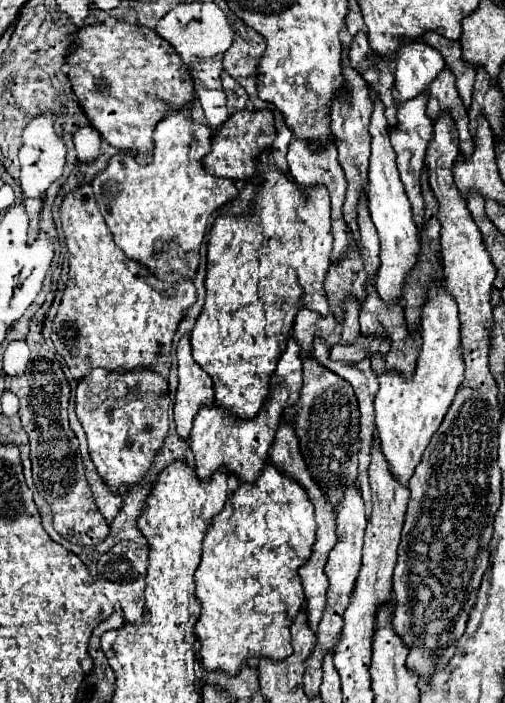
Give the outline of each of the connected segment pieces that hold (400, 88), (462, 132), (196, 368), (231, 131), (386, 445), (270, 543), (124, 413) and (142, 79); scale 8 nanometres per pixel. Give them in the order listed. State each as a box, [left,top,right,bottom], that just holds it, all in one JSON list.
[[395,40,443,100],[427,68,473,152],[175,334,215,440],[203,110,275,180],[375,276,463,484],[195,462,315,674],[77,368,169,490],[67,20,193,162]]

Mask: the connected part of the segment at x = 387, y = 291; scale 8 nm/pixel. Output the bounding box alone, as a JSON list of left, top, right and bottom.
[367,90,419,300]

